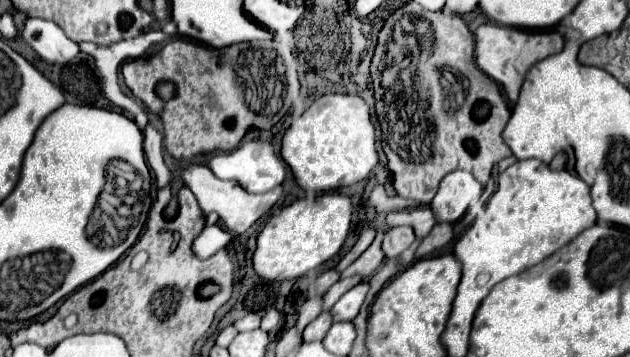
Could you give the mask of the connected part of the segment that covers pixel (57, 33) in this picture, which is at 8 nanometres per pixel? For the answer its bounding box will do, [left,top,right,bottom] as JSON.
[21,16,79,64]

